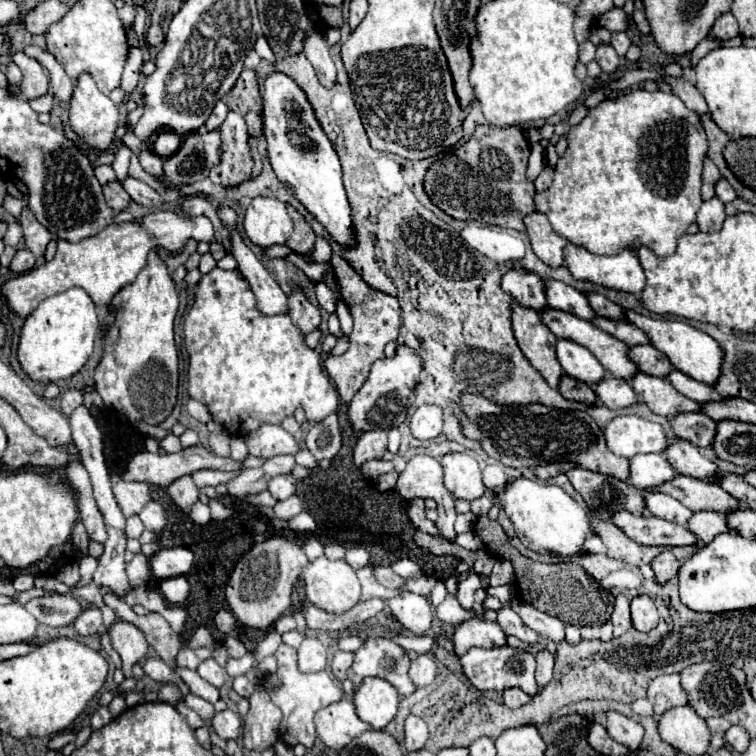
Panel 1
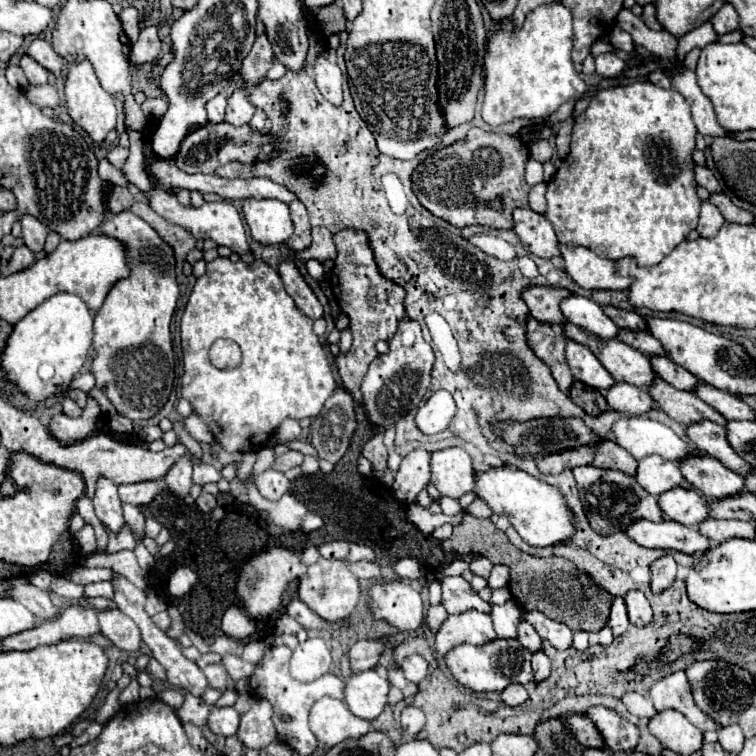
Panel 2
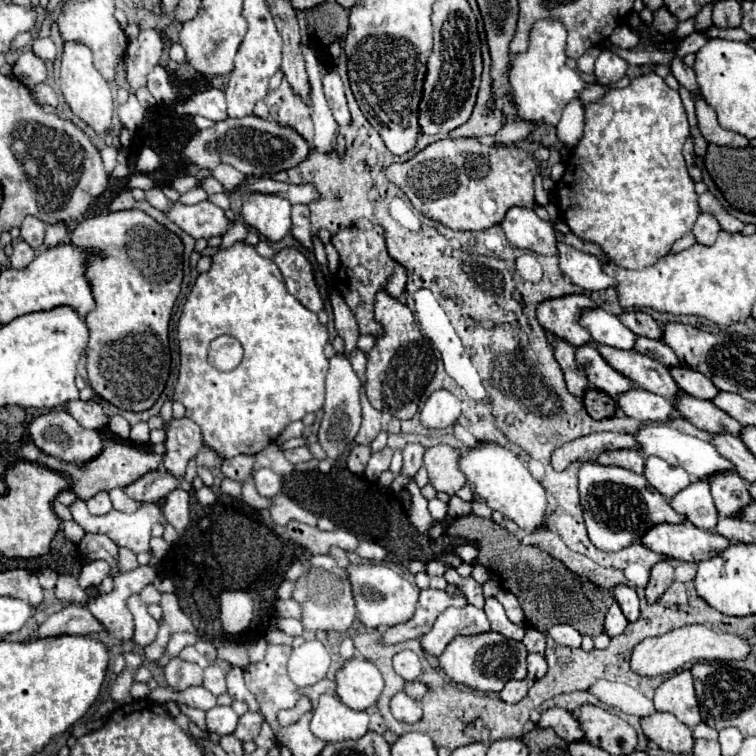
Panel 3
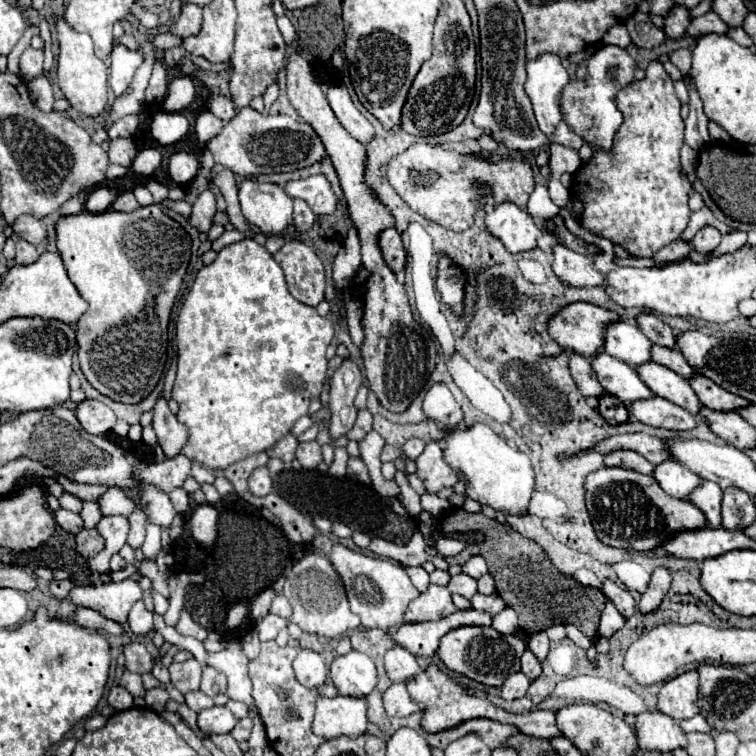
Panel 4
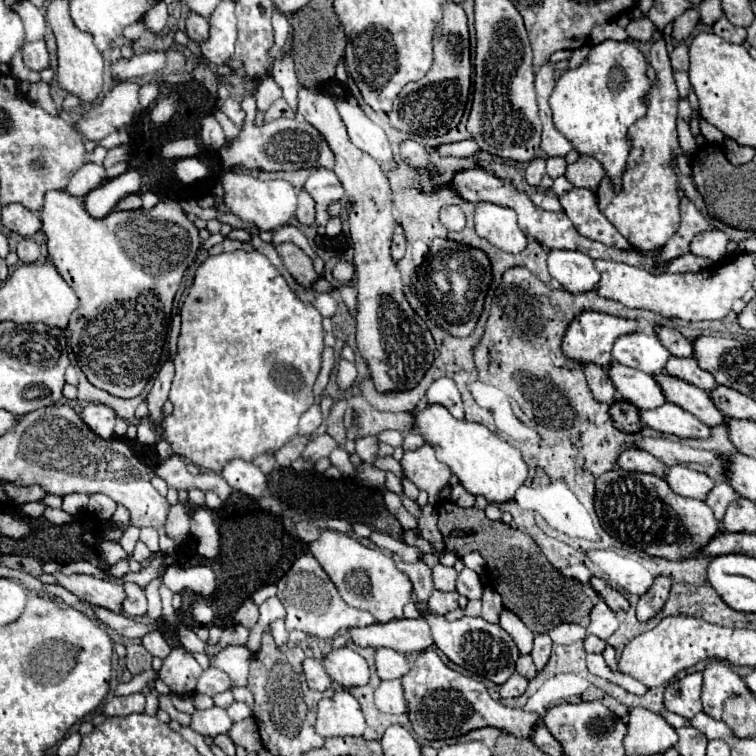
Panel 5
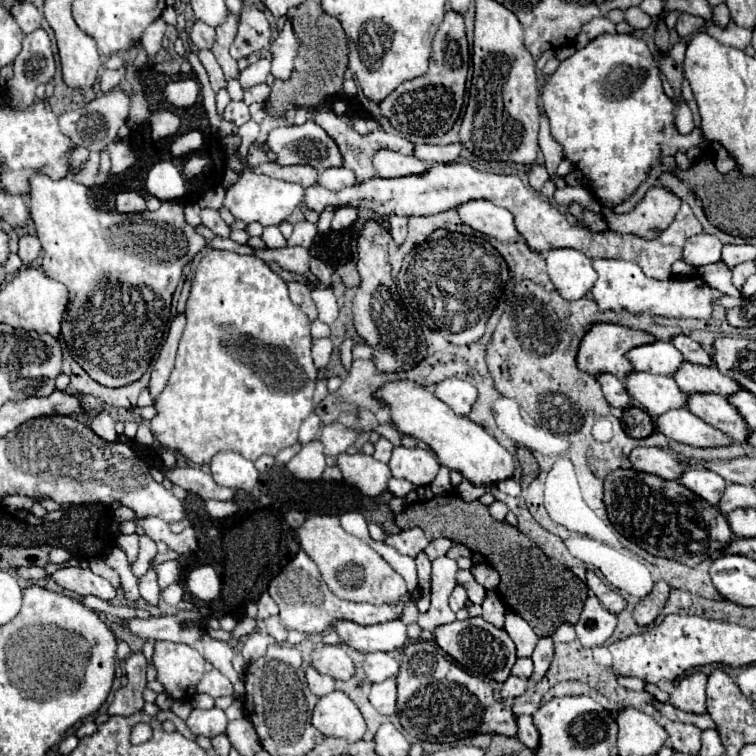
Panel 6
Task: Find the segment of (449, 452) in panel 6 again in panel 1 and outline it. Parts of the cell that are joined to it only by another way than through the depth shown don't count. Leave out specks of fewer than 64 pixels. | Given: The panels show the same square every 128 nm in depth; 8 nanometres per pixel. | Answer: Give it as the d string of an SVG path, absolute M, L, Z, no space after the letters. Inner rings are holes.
M518 478L510 482L500 496L496 496L496 502L502 504L508 518L514 522L520 542L534 552L578 556L584 554L586 538L596 534L586 512L578 506L578 502L572 496L568 496L558 486L550 486L538 480Z

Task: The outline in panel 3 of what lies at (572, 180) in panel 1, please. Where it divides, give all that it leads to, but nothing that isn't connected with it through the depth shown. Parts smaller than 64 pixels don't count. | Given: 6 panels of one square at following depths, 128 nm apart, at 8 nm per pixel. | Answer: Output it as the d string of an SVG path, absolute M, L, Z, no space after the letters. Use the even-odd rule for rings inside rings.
M654 72L632 80L626 88L608 90L600 100L586 104L584 134L572 148L566 172L552 192L558 214L570 232L584 242L598 244L606 256L604 260L622 268L640 270L664 258L676 240L692 232L700 214L694 180L682 158L682 146L688 136L690 126L680 94L668 88Z

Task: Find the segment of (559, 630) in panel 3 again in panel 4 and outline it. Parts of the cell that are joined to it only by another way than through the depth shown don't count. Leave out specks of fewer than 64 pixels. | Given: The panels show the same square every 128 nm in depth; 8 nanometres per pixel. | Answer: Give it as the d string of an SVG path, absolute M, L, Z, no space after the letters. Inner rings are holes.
M566 626L566 634L568 634L568 638L576 644L576 646L580 646L580 648L584 648L584 650L588 650L590 646L592 646L592 640L588 640L588 636L584 636L576 626Z

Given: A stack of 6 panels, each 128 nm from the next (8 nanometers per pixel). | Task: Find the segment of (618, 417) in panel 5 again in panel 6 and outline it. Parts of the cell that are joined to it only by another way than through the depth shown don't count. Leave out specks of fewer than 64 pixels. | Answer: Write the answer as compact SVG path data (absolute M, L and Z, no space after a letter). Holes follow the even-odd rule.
M630 406L630 408L624 410L622 428L632 438L646 438L654 430L654 422L652 422L652 418L642 408Z

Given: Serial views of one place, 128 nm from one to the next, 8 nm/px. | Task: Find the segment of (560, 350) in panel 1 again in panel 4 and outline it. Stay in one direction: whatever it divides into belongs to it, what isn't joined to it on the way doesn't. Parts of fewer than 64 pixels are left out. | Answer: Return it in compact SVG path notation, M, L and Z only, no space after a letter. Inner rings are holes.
M598 352L596 356L590 358L590 364L602 388L608 394L626 402L626 406L634 400L644 400L652 396L652 390L640 380L636 370L626 362L620 362L608 356L606 352Z

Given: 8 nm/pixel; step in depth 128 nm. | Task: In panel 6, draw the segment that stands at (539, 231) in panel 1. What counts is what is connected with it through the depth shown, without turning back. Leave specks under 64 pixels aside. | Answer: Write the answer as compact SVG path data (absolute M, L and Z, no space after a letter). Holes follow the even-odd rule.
M470 200L456 208L462 222L472 230L496 238L502 244L514 244L520 240L520 232L514 226L514 218L506 208L498 208L488 200Z

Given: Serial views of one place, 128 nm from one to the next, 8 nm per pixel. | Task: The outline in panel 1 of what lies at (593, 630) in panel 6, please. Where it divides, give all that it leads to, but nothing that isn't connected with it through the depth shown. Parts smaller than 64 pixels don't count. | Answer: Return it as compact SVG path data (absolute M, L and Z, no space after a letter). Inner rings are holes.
M624 594L616 596L614 612L610 622L614 624L614 636L622 636L628 628L632 628L632 618L630 618L630 600Z

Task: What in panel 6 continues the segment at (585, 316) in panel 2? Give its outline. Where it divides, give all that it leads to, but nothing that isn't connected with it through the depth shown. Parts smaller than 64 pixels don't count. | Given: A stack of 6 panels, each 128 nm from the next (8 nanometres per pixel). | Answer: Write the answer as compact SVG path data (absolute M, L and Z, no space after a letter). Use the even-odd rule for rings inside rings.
M660 340L630 348L626 352L626 358L634 366L634 370L652 374L674 374L676 368L682 364L680 352L670 342L660 342Z

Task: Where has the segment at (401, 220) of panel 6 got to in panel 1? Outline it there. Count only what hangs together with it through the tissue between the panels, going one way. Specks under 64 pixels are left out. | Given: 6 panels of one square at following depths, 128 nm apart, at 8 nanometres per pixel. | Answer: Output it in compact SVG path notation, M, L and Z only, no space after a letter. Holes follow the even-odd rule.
M334 254L330 258L330 264L332 264L332 270L334 270L340 294L342 294L344 302L348 304L350 314L354 318L354 330L350 334L350 346L348 346L346 354L342 354L342 356L328 356L324 360L324 368L326 368L328 376L330 376L330 380L334 382L336 390L340 394L340 400L344 404L348 404L352 400L352 396L366 382L366 378L370 374L370 366L376 360L384 358L386 342L396 340L400 324L402 324L400 322L400 306L398 306L398 300L394 296L382 294L382 292L372 290L370 286L366 286L362 282L362 278L352 270L352 266L346 260L342 260L340 256Z

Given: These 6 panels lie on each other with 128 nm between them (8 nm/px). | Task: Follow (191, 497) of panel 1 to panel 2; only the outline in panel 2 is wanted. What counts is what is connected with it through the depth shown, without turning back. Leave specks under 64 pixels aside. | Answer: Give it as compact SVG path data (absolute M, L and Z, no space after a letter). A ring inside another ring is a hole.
M178 460L170 468L170 472L164 476L164 482L178 498L186 498L190 494L190 488L192 488L192 462Z

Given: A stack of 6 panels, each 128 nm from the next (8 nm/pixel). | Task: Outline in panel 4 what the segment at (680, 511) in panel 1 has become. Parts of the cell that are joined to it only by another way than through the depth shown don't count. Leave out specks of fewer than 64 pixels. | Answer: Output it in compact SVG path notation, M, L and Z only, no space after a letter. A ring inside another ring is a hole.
M702 482L692 494L686 496L686 500L702 510L706 522L710 528L720 528L720 500L722 500L722 488L712 482Z

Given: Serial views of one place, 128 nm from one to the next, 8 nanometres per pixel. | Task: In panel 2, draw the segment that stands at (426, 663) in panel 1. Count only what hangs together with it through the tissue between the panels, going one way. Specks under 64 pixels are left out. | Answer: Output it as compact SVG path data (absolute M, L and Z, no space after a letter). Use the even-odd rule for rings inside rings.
M408 656L408 658L400 664L400 668L404 670L406 678L408 678L410 682L414 682L414 684L426 680L428 674L430 674L428 662L426 662L422 656Z

